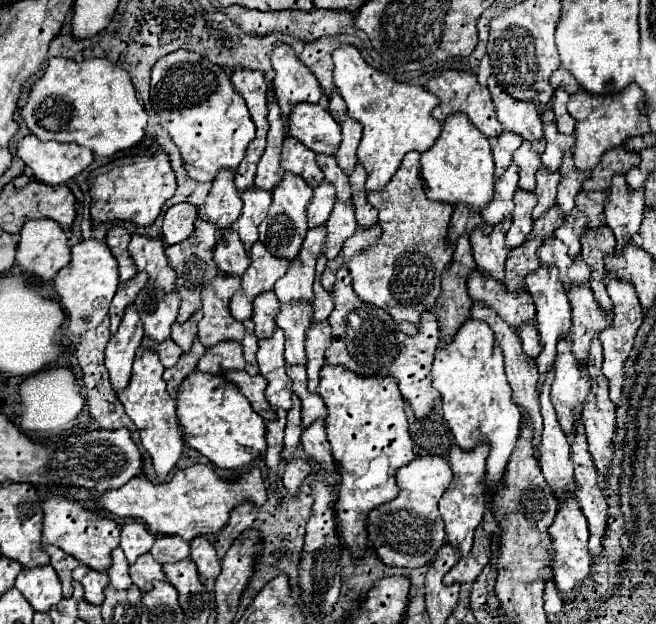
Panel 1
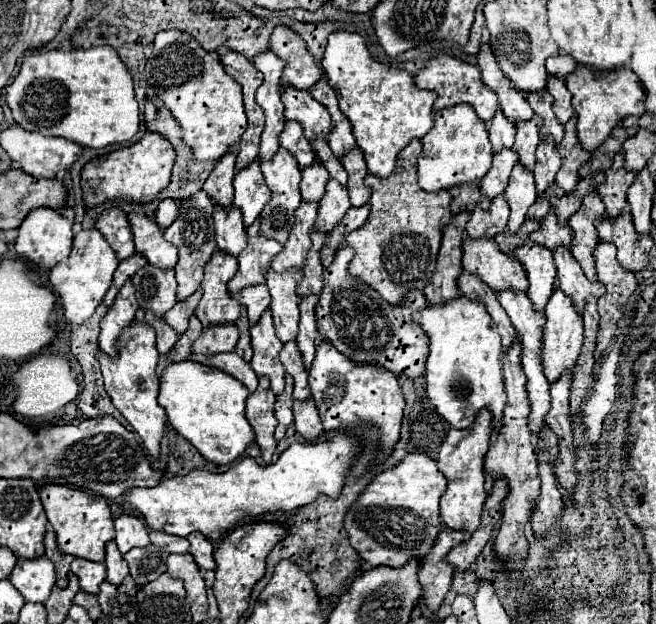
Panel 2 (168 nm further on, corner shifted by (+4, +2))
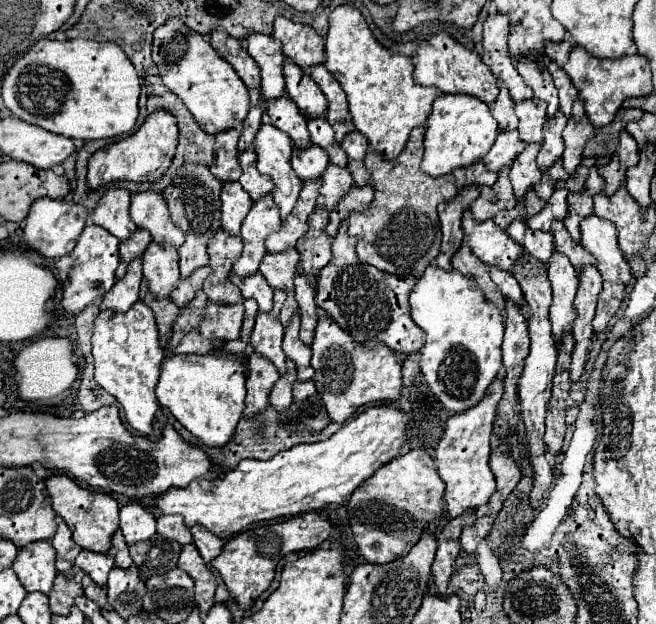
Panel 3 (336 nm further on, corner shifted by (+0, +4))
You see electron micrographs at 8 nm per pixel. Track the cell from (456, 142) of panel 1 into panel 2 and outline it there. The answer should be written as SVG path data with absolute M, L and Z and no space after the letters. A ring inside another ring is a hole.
M456 104L434 114L432 130L422 138L422 154L418 156L418 184L426 192L452 188L456 184L480 182L492 162L492 146L486 124L476 116L470 104Z

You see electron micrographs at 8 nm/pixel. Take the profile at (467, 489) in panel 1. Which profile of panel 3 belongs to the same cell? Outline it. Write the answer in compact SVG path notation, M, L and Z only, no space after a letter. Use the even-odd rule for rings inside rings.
M496 378L492 386L488 388L486 396L464 414L454 414L444 428L444 436L436 448L436 468L440 478L446 482L446 506L450 518L460 516L468 508L480 508L488 504L490 496L496 490L494 474L488 466L490 456L490 436L492 436L492 424L496 418L498 402L502 400L502 380Z

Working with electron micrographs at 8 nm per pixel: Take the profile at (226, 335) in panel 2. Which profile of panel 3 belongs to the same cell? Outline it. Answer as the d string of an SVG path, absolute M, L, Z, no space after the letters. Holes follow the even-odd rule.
M208 302L200 322L200 334L208 340L238 340L244 318L244 306L216 306Z

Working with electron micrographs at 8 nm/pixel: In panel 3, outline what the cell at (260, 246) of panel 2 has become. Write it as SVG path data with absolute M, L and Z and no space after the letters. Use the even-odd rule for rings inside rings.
M270 194L254 202L252 210L242 222L244 250L240 260L232 266L232 274L242 278L256 274L262 258L266 256L266 238L272 232L280 230L280 226L282 226L280 212L276 210L276 204L272 202Z

